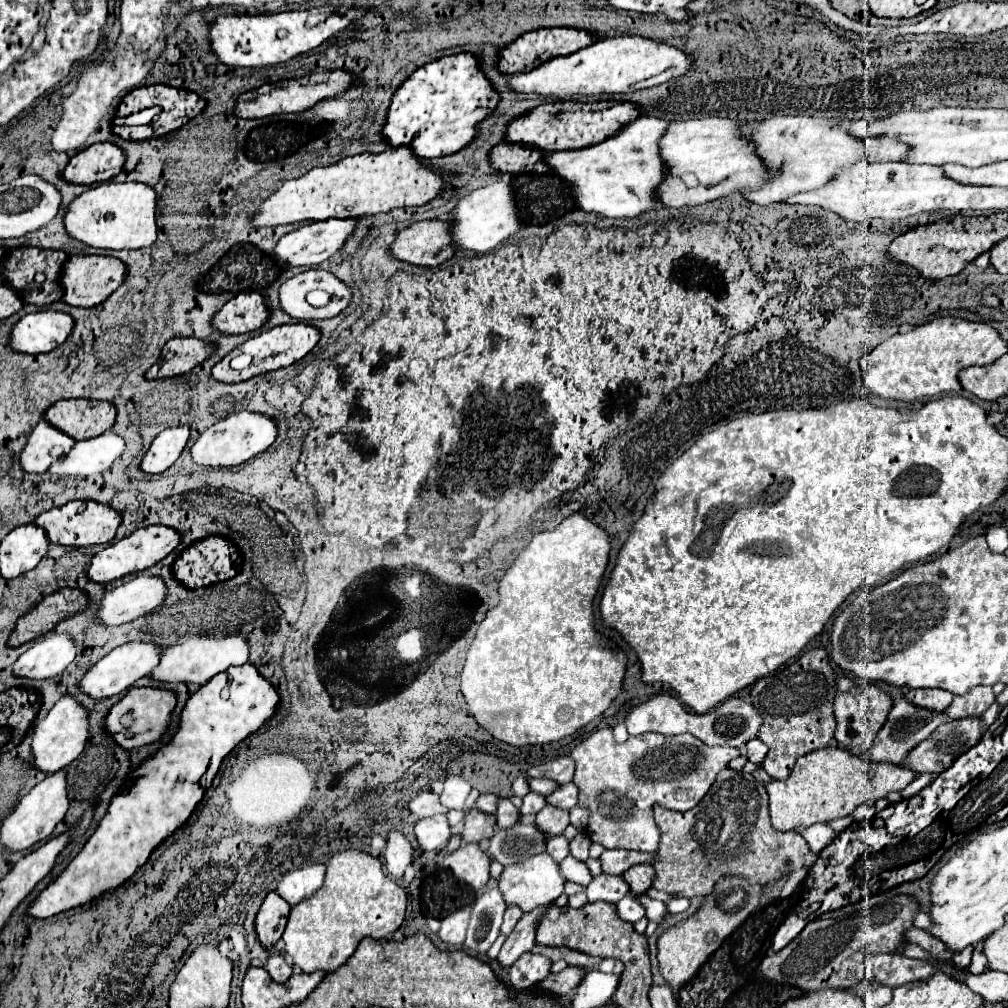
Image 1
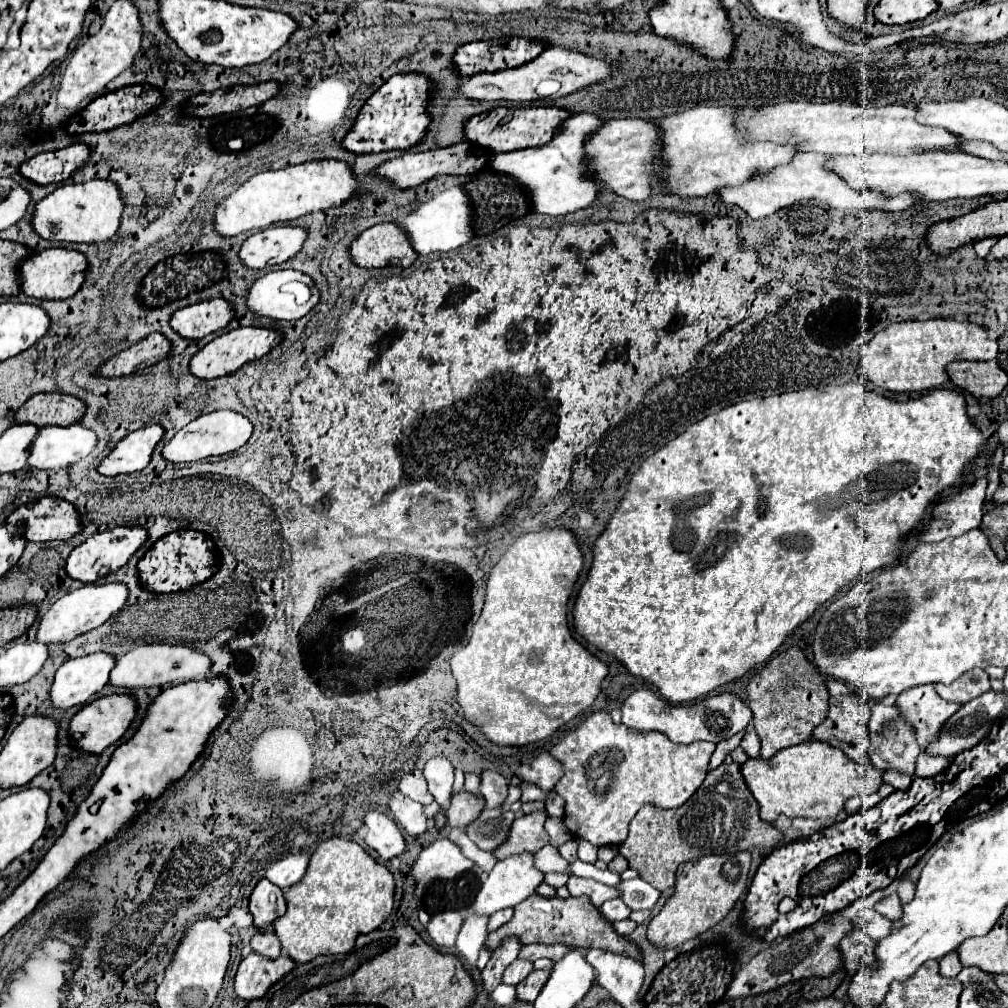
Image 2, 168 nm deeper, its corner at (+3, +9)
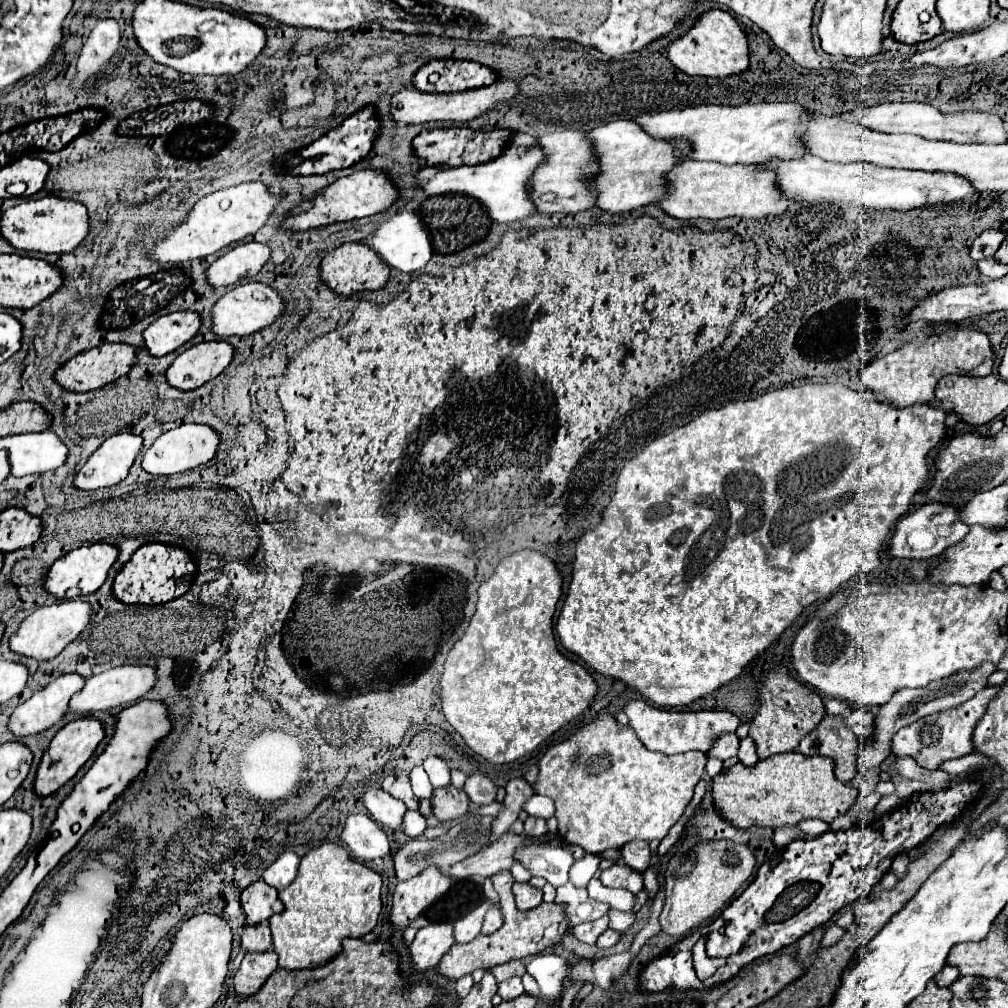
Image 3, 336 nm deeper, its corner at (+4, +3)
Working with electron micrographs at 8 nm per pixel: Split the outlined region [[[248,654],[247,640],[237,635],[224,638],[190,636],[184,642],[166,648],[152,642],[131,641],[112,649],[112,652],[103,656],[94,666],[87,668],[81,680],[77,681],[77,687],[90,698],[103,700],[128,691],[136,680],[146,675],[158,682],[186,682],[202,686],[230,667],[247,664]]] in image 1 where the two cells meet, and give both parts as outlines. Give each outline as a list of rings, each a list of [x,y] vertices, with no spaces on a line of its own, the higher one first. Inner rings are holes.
[[[230,635],[224,638],[190,636],[180,644],[161,647],[160,662],[147,675],[158,682],[172,684],[186,682],[202,686],[230,667],[247,664],[248,654],[248,642],[241,636]]]
[[[131,641],[117,646],[112,649],[112,652],[98,660],[94,666],[87,668],[87,671],[81,676],[81,680],[77,681],[77,687],[94,700],[103,700],[120,694],[120,692],[128,691],[136,680],[145,677],[152,672],[152,669],[156,668],[160,662],[160,651],[161,646],[146,641]]]

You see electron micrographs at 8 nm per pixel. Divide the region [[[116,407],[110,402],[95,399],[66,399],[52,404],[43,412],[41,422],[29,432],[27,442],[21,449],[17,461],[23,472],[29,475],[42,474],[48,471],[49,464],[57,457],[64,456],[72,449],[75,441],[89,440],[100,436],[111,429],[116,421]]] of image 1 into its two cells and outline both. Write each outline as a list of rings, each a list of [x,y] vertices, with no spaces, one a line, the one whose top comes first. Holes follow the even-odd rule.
[[[66,399],[52,404],[42,419],[74,441],[89,440],[111,429],[116,421],[116,407],[95,399]]]
[[[41,419],[41,422],[37,422],[32,428],[32,432],[29,432],[17,461],[22,466],[23,472],[29,475],[42,474],[48,471],[49,464],[52,464],[53,460],[68,453],[74,443],[70,436]]]

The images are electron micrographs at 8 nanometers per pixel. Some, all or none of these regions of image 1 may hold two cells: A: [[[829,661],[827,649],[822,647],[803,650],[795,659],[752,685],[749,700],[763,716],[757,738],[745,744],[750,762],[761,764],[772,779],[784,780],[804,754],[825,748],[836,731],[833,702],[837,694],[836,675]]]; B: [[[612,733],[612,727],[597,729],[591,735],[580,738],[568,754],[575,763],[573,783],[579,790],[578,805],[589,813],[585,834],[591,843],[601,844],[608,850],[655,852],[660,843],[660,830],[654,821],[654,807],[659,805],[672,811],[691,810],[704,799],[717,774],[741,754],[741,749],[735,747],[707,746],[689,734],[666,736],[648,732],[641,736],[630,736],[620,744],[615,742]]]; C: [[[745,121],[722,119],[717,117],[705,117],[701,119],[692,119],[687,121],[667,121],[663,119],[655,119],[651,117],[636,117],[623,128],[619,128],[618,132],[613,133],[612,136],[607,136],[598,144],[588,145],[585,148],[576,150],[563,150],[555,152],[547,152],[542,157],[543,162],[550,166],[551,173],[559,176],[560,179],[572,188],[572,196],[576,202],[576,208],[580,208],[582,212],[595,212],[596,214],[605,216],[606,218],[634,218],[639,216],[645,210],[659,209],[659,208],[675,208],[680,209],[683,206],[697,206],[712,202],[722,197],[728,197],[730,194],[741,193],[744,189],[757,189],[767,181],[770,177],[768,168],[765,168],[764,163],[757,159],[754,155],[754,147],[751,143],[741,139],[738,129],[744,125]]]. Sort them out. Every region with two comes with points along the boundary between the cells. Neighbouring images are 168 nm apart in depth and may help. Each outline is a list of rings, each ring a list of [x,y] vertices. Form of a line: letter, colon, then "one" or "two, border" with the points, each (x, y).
A: two, border (757, 738), (766, 747), (765, 756), (761, 764)
B: one
C: two, border (669, 122), (656, 141), (664, 173), (654, 191), (655, 198), (663, 206)

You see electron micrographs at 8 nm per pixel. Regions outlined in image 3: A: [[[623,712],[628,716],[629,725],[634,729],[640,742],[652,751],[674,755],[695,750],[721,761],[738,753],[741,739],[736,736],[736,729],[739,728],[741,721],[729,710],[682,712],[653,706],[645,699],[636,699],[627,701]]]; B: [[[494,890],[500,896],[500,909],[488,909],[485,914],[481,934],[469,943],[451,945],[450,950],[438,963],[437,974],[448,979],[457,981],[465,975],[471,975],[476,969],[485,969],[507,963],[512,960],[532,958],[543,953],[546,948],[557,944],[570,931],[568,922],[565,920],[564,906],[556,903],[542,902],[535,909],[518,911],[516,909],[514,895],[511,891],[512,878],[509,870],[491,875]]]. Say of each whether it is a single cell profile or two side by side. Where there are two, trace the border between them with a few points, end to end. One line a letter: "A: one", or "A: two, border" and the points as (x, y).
A: two, border (735, 732), (724, 732), (709, 748), (707, 753)
B: two, border (499, 909), (503, 919), (501, 925), (489, 934), (481, 934)

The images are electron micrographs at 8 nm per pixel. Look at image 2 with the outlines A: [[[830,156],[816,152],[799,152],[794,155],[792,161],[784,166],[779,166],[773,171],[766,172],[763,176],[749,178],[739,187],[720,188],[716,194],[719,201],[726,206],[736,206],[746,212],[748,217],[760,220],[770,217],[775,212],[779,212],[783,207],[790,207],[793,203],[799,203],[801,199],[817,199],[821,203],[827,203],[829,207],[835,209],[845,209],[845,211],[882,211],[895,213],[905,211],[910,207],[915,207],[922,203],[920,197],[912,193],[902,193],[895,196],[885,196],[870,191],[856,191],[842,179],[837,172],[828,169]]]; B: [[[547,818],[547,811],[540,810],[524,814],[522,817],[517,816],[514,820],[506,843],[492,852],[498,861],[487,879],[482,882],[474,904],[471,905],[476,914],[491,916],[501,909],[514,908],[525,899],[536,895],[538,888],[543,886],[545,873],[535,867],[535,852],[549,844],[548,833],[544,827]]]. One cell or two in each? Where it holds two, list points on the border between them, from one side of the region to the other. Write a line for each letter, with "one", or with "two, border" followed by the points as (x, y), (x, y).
A: one
B: two, border (534, 854), (530, 851), (523, 851), (510, 854), (498, 860)

